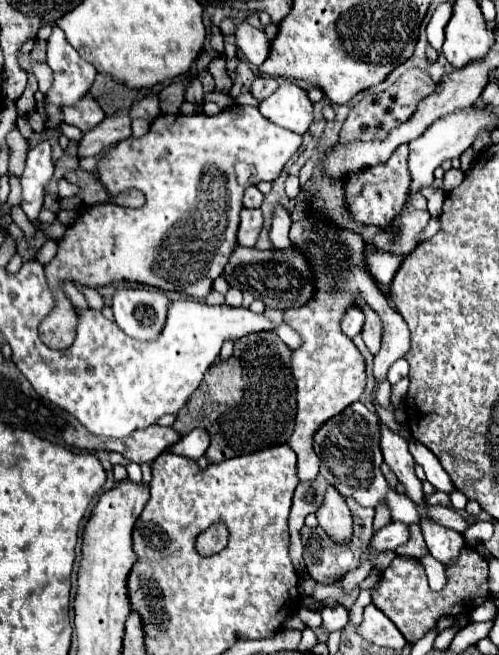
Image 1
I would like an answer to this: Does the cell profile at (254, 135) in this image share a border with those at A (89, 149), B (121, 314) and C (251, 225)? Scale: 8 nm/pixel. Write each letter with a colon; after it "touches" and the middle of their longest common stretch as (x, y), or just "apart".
A: touches (114, 145)
B: touches (141, 286)
C: touches (238, 226)

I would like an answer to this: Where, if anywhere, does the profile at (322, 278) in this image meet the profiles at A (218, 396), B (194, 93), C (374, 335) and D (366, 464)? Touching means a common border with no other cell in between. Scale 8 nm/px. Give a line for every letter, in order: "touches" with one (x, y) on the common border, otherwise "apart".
A: touches (296, 396)
B: apart
C: touches (371, 306)
D: touches (317, 432)

